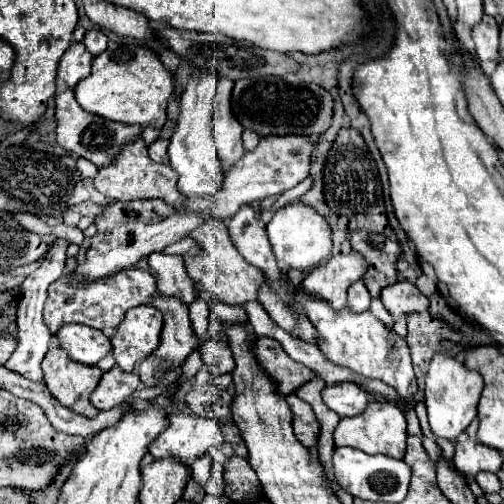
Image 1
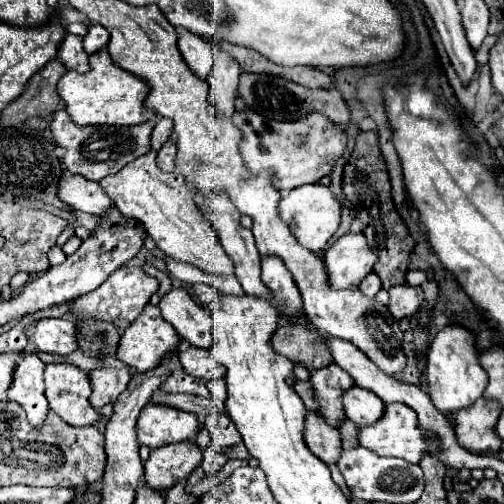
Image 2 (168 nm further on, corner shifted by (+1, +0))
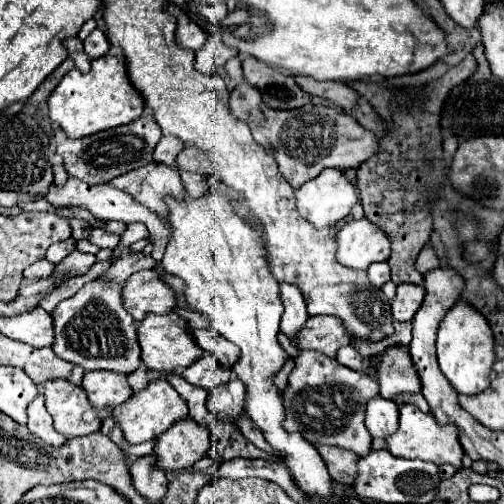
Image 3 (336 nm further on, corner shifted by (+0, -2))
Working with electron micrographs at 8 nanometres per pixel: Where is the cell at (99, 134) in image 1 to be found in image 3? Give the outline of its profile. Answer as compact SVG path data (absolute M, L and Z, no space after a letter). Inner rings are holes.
M143 115L129 125L119 125L115 129L107 129L107 131L101 131L83 139L69 139L61 129L55 131L57 153L63 157L65 171L71 177L81 179L89 185L109 183L111 179L127 171L149 165L153 161L153 151L159 139L161 139L161 129L151 115Z

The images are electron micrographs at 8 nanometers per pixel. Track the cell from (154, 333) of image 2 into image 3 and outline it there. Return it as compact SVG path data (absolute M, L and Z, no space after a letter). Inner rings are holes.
M165 313L165 315L147 315L137 325L137 335L141 343L141 357L147 369L155 371L181 371L187 369L195 359L203 355L203 349L195 343L195 339L189 333L189 325L183 317L177 313Z

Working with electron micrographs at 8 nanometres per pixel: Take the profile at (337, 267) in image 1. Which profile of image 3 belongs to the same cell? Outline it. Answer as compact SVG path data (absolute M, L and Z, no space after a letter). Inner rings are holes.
M367 217L349 221L337 231L337 261L351 269L367 269L375 261L387 261L391 253L389 237Z

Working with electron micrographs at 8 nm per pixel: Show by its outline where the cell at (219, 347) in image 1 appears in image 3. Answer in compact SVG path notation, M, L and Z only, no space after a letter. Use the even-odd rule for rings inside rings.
M203 353L201 359L197 359L193 365L189 365L183 371L183 377L197 387L203 387L207 391L213 391L213 387L219 387L231 379L231 371L221 367L217 359L209 353Z

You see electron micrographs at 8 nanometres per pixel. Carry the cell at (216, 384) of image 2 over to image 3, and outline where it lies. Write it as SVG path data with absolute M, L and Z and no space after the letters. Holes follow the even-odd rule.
M233 377L229 383L209 391L207 407L217 421L233 421L243 413L245 405L245 383Z

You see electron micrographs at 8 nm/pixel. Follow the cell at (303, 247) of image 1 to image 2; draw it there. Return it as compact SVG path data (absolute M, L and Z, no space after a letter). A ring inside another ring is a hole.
M302 185L290 191L282 201L280 201L280 217L282 221L290 227L292 235L296 241L310 249L312 253L320 253L326 245L328 239L336 233L338 223L340 223L340 203L338 199L330 193L328 187L322 185Z

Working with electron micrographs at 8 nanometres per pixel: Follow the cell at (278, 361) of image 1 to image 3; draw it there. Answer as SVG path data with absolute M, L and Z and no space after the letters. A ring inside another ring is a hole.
M315 315L307 319L307 325L297 335L297 347L315 349L327 357L335 357L341 347L351 343L351 339L353 337L347 333L341 319L333 315Z

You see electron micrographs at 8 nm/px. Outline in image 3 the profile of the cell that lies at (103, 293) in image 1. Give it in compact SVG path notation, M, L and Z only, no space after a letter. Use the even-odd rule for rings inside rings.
M155 269L137 271L125 281L123 303L135 321L141 321L147 313L171 313L177 307L173 289L161 281Z

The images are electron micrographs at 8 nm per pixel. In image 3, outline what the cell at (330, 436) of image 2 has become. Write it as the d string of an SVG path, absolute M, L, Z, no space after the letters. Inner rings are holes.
M317 447L321 459L325 461L333 481L341 485L351 485L357 477L357 455L353 451L341 451L339 447Z

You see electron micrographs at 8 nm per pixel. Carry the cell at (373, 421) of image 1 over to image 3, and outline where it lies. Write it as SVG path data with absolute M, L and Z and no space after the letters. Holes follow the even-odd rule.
M405 403L401 405L401 417L399 417L399 429L395 435L389 435L387 445L389 451L397 457L405 459L423 459L437 465L451 463L455 467L461 467L461 459L465 455L461 443L459 443L459 431L455 425L439 425L437 419L433 419L431 413L423 413L417 405Z

